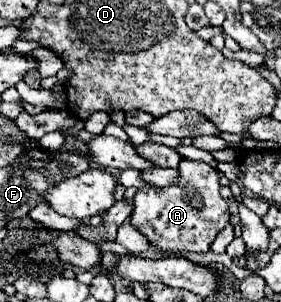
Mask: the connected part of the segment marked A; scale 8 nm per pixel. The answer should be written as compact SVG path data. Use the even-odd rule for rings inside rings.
M181 160L179 164L179 184L171 188L147 186L137 192L133 198L133 214L129 218L143 236L159 250L177 254L177 252L209 252L211 242L217 232L229 222L227 202L219 194L217 170L193 160Z

